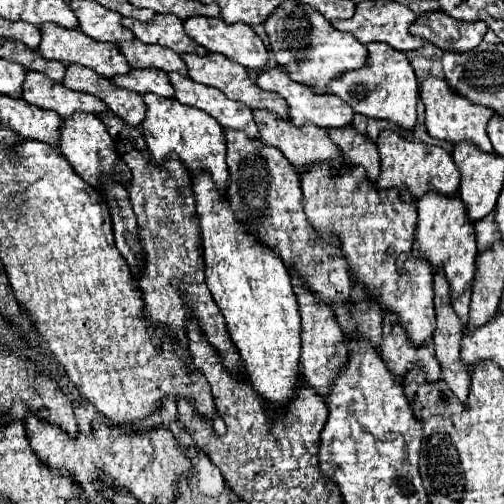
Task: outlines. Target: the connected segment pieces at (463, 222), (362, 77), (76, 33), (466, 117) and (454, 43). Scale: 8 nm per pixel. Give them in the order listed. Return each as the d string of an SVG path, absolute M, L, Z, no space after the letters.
M428 190L430 194L420 198L418 202L418 224L416 224L416 244L414 254L422 254L434 268L442 268L446 272L446 280L450 282L452 298L458 298L462 290L472 282L474 270L476 270L476 230L474 222L468 218L464 210L464 202L460 202L458 196L444 198L444 194L436 194L434 190Z
M370 42L368 46L368 62L360 70L352 70L334 78L328 84L328 92L342 98L354 112L384 118L398 124L404 130L412 130L416 124L416 104L418 104L418 82L414 70L404 52L394 50L384 42Z
M46 22L46 24L40 24L40 34L42 34L42 42L38 46L38 52L48 60L60 60L66 64L82 64L86 68L92 68L94 72L98 72L104 78L112 78L116 74L126 74L130 70L126 58L118 50L118 46L112 46L110 42L96 42L94 38L88 38L84 32L80 32L78 28L68 30L60 24Z
M426 78L420 84L420 98L426 106L426 130L432 138L440 138L440 140L448 140L448 142L470 140L484 152L492 152L492 144L486 134L486 126L488 126L488 120L492 118L494 110L476 106L474 102L468 102L464 96L458 96L442 78Z
M424 12L416 18L416 22L410 26L410 32L414 36L420 36L434 46L450 52L468 52L476 48L488 26L482 20L476 22L462 22L454 20L452 16L438 12Z

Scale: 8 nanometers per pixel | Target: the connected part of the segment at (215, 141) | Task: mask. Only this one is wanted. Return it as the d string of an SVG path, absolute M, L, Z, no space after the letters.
M144 94L146 118L142 120L142 134L148 150L156 162L162 162L170 154L178 154L190 174L208 170L220 190L226 190L228 168L226 168L226 142L222 126L204 110L184 106L174 98L160 98L156 94Z

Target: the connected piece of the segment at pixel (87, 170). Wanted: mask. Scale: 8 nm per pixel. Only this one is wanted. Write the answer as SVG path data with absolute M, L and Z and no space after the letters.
M72 114L72 118L62 120L60 124L60 152L72 164L72 168L94 188L100 188L100 176L116 178L116 172L122 172L122 180L130 178L126 164L114 150L114 140L110 138L102 120L94 114Z

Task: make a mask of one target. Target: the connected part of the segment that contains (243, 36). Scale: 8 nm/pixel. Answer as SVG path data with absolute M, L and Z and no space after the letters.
M192 16L192 18L186 18L186 20L184 20L184 30L186 30L186 34L188 34L194 42L198 42L200 46L204 46L206 50L224 54L226 58L230 58L232 62L242 64L244 68L262 70L262 68L266 66L266 62L268 62L268 50L266 50L264 42L260 40L260 36L258 36L248 24L242 24L242 22L226 24L222 18Z

